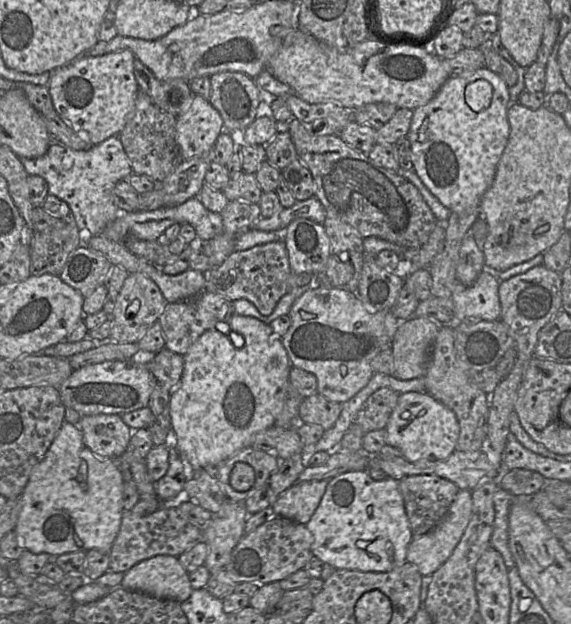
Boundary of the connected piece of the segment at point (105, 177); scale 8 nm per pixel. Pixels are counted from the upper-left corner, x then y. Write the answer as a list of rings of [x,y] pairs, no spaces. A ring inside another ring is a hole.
[[[119,136],[87,151],[53,143],[43,156],[20,160],[29,175],[39,175],[47,181],[49,194],[68,203],[71,219],[80,230],[86,228],[90,234],[99,235],[122,212],[115,204],[113,190],[119,181],[129,181],[133,169]]]

